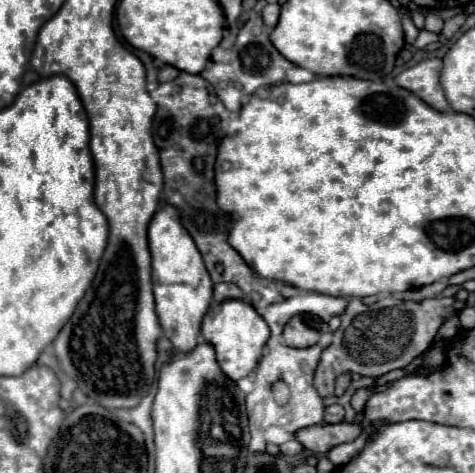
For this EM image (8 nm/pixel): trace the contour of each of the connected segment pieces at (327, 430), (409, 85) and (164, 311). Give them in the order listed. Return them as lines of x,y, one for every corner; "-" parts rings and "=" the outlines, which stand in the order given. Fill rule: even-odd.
320,423
320,425
298,429
294,433
294,439
300,441
304,449
312,453
326,453
340,443
354,441
360,433
362,433
360,425
354,425
354,423
336,423
336,425
=
436,57
424,59
414,67
408,67
400,75
396,75
396,85
412,91
438,111
450,111
450,105
440,87
440,69
442,69
442,59
=
164,203
148,225
148,245
152,253
152,287
156,299
156,315
164,335
172,341
174,349
190,351
198,343
202,317
210,307
212,279
204,269
204,261
188,231
180,225
180,213

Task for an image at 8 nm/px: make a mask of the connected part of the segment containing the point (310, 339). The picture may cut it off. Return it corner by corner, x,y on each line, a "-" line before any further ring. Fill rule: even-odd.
294,315
286,323
282,337
288,347
312,347
322,337
322,327
324,323
316,315

